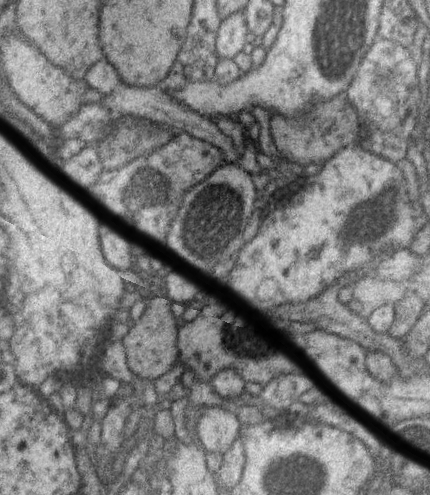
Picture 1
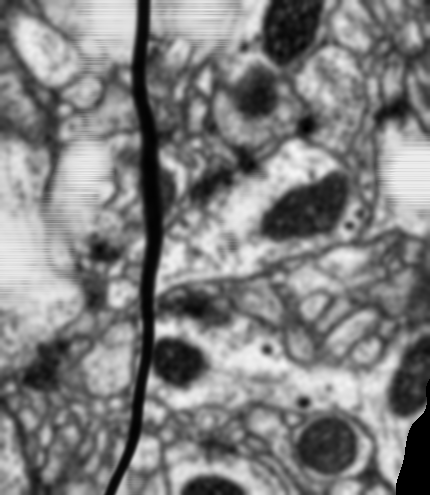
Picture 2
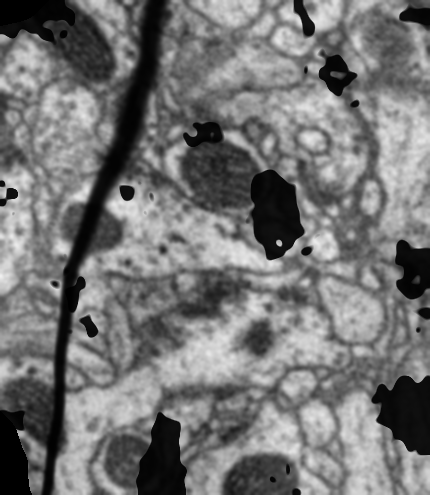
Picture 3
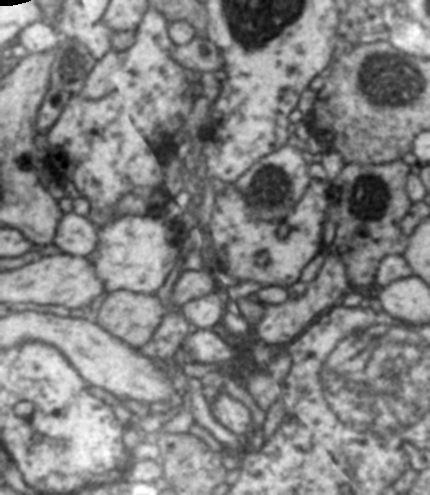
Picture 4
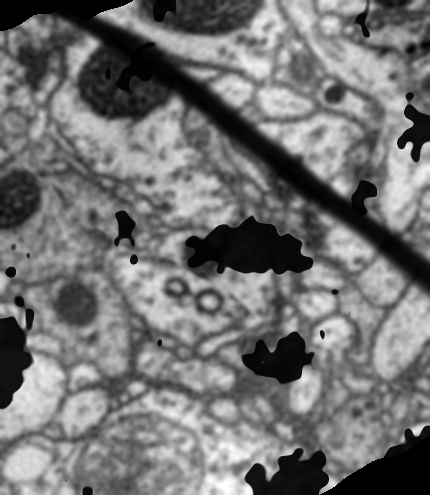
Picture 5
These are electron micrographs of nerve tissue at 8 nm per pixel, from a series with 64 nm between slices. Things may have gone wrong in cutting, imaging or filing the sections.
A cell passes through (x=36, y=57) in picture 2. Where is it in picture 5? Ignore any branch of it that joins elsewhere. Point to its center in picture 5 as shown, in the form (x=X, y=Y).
(x=83, y=412)

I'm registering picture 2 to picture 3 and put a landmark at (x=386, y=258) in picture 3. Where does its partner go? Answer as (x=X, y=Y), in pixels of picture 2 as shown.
(x=60, y=322)

